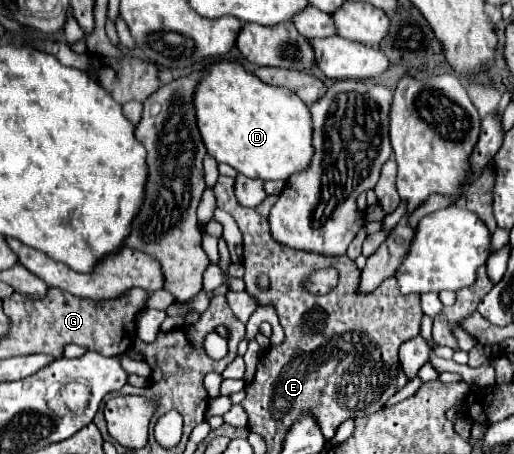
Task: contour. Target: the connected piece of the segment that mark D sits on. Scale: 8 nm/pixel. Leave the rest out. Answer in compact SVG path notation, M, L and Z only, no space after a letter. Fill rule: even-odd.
M219 62L209 66L207 76L201 78L195 92L197 126L205 142L207 154L217 162L233 166L239 174L259 180L283 180L287 182L291 174L303 172L311 164L313 156L313 122L309 108L287 88L275 88L263 84L251 72L237 62Z

